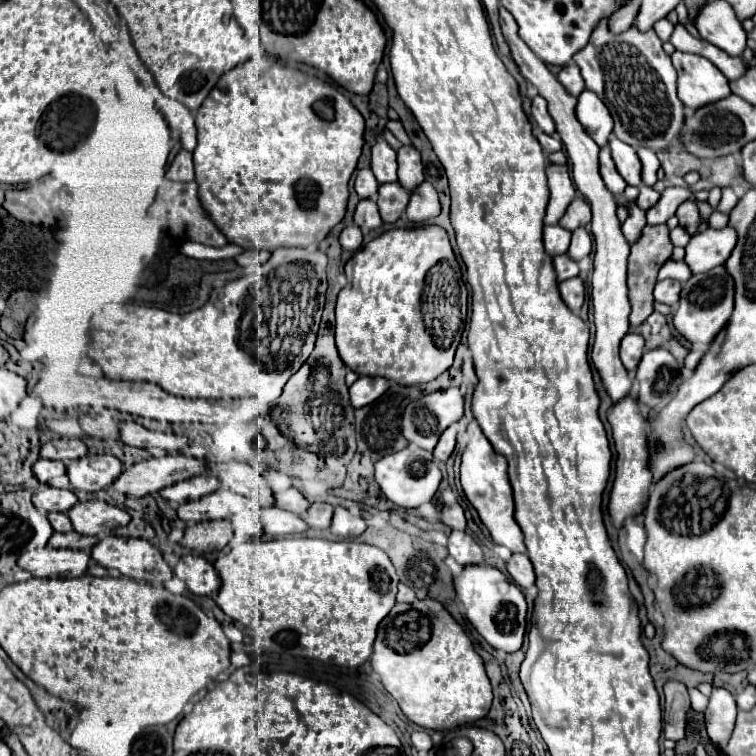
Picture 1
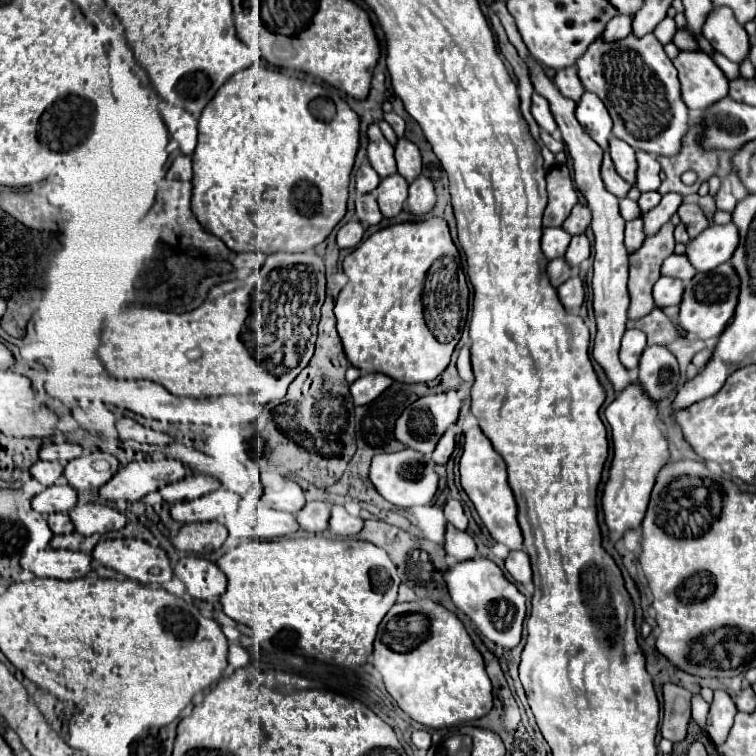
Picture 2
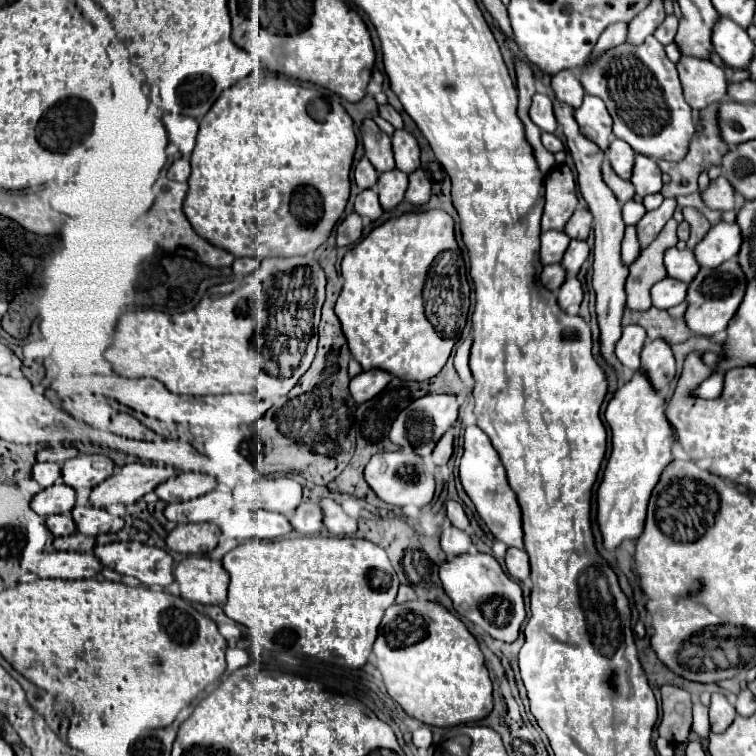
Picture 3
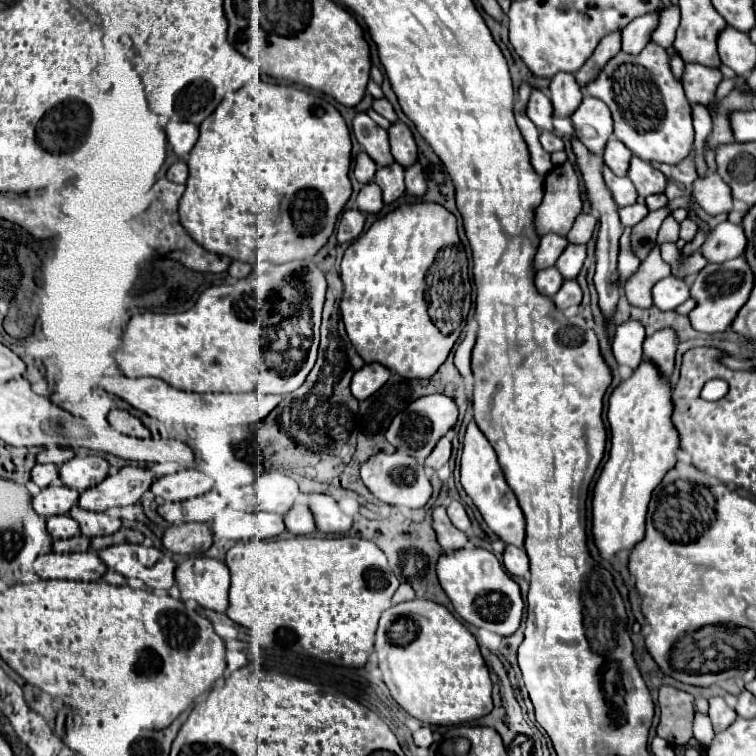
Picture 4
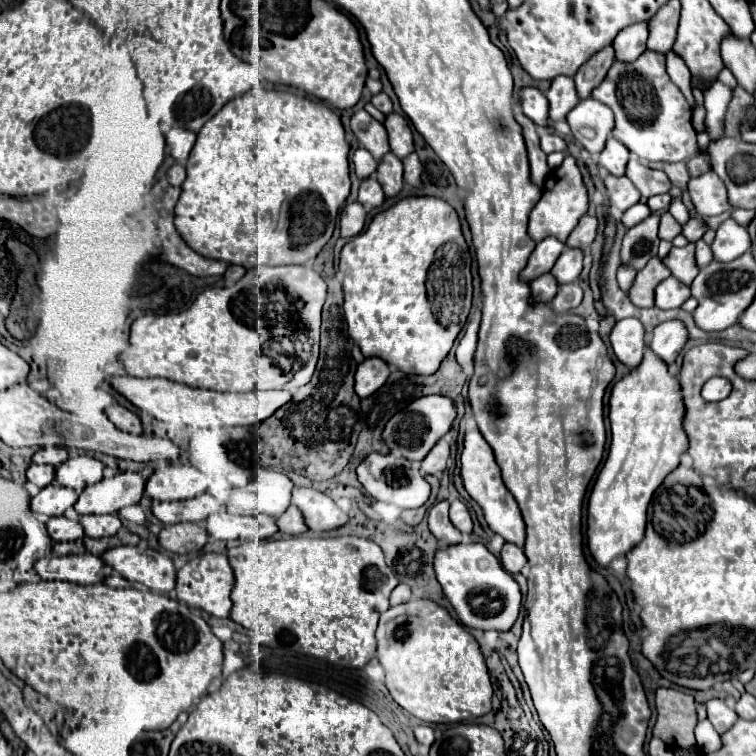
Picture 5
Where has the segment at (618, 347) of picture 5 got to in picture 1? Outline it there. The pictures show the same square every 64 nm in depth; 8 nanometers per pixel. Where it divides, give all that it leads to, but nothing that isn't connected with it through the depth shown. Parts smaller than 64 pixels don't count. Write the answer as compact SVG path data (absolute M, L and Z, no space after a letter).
M628 332L620 344L620 360L628 368L628 372L632 372L638 366L642 352L644 352L644 338L634 332Z

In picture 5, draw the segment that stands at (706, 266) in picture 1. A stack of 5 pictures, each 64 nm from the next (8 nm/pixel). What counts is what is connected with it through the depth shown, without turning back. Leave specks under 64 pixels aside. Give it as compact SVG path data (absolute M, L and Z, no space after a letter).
M728 218L726 222L722 222L718 226L714 242L710 244L710 250L714 254L714 260L730 262L750 250L750 236L744 226L736 224L732 218Z

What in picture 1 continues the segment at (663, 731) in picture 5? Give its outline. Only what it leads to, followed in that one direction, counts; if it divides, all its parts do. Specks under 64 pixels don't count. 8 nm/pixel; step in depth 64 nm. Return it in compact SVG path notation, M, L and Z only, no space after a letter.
M682 682L664 684L664 736L670 740L682 740L686 734L686 712L690 708L690 698Z

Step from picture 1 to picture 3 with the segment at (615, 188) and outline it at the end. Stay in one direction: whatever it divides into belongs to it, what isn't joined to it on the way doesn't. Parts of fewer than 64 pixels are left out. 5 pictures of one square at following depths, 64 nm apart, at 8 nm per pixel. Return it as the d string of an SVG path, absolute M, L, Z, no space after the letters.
M604 160L604 164L602 164L602 178L606 180L608 188L614 192L614 196L616 196L620 202L632 200L632 196L634 196L634 186L630 184L630 180L620 178L620 176L612 170L612 166L610 166L608 160Z

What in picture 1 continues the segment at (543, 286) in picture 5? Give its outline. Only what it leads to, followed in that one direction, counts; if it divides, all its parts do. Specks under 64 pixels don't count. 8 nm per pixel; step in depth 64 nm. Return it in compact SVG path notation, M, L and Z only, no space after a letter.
M568 254L554 256L554 268L556 268L556 274L558 274L558 282L568 280L568 278L574 278L580 272L576 260L572 260Z

